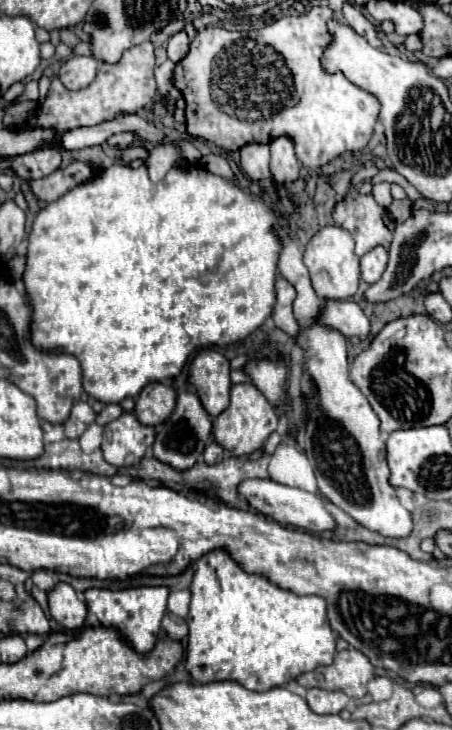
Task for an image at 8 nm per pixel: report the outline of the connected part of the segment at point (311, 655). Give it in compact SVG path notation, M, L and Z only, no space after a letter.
M214 549L196 561L190 591L192 601L186 617L190 627L186 669L196 683L236 681L250 691L266 691L274 685L292 681L318 665L328 665L334 659L336 635L328 625L326 601L318 595L296 595L270 583L264 575L246 573L224 549Z

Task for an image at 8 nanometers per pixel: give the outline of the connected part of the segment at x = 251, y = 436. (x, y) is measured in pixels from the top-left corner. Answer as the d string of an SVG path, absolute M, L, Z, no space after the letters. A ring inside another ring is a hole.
M246 381L240 385L232 385L230 405L212 421L212 435L214 435L214 441L226 453L230 453L234 457L242 457L242 455L250 455L250 453L258 451L264 445L264 441L268 439L268 435L276 429L276 425L278 425L278 415L272 409L272 405L256 389L254 383Z

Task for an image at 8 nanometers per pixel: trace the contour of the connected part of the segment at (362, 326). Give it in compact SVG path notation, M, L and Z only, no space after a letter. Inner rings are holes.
M324 299L324 309L318 317L318 323L338 329L342 335L356 339L364 339L370 333L370 321L354 301Z

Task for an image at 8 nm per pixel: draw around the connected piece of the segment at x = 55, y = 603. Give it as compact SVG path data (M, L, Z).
M58 583L50 593L50 615L60 623L64 629L80 629L86 621L86 603L76 597L76 591L68 583Z

